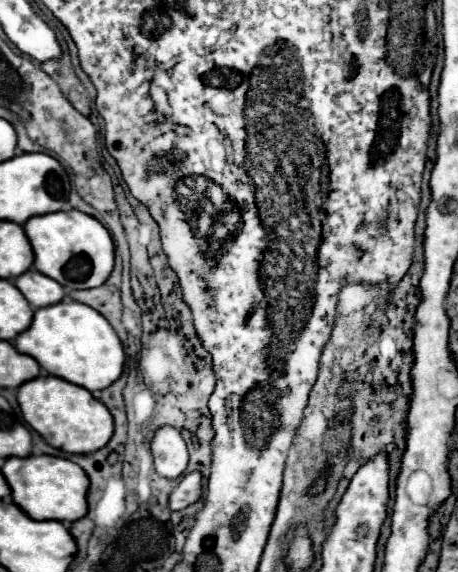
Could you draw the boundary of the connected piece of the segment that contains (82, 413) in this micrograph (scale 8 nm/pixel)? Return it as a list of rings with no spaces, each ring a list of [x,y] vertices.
[[[39,376],[17,390],[17,400],[25,422],[37,430],[47,444],[69,454],[89,454],[107,446],[113,436],[113,416],[107,406],[89,390],[57,376]]]

